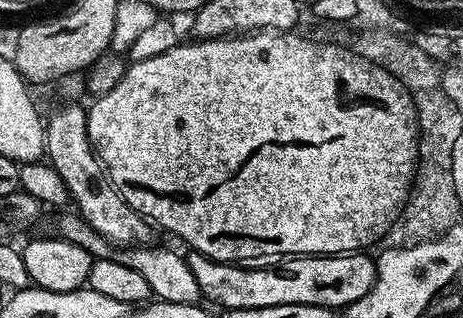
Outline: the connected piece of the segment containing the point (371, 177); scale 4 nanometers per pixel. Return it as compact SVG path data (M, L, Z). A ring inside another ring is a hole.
M257 31L231 37L192 39L189 45L177 43L172 50L163 51L154 58L131 62L118 84L97 96L93 105L89 104L86 109L92 150L120 198L153 226L161 225L166 232L181 237L189 250L229 263L252 263L255 257L352 253L352 245L364 245L364 241L372 241L376 233L384 233L388 221L396 217L400 201L404 201L408 173L417 165L412 105L408 105L404 89L400 89L388 73L372 69L368 61L360 61L360 54L352 47L332 41L318 42L311 36L299 37L298 34L296 31Z

